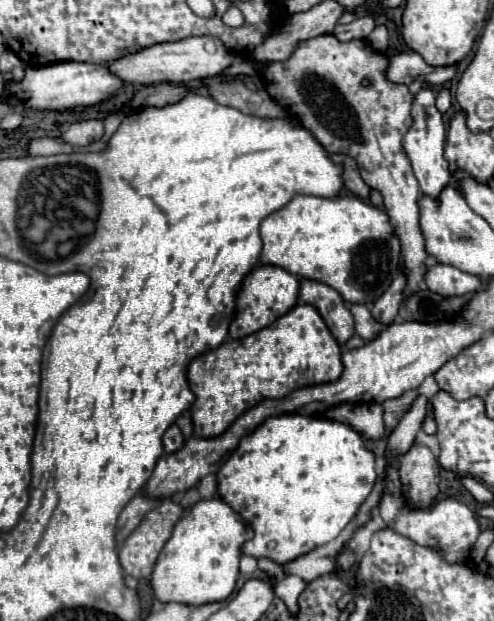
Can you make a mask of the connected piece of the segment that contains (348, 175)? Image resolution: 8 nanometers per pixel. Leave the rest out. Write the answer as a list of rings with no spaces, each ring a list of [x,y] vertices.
[[[332,155],[332,159],[340,165],[344,165],[344,185],[360,199],[368,199],[370,197],[370,187],[362,181],[360,171],[356,173],[356,161],[352,157],[344,157],[344,155]]]

